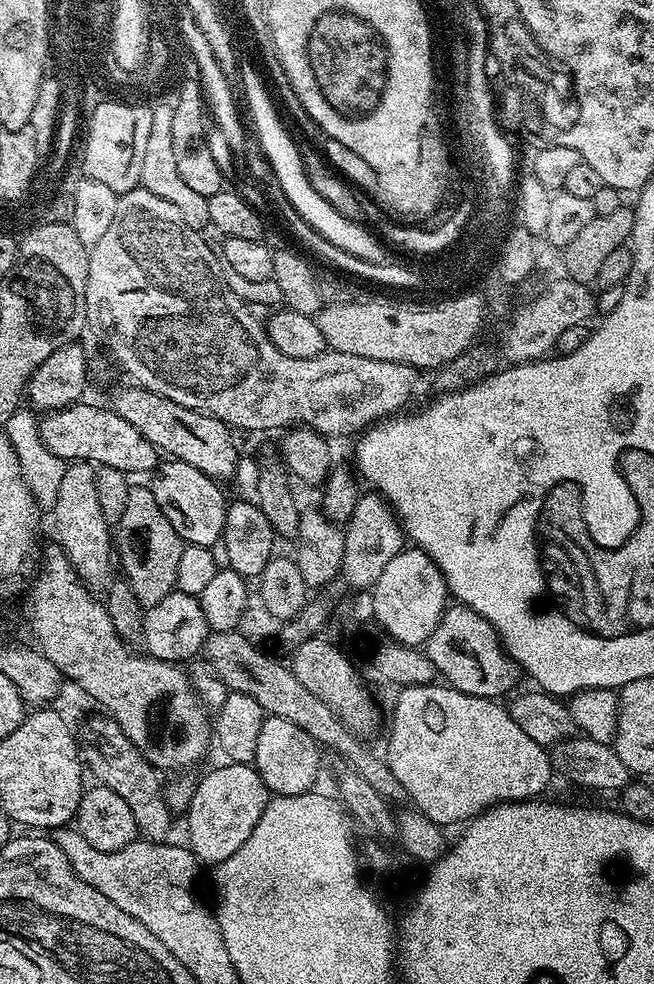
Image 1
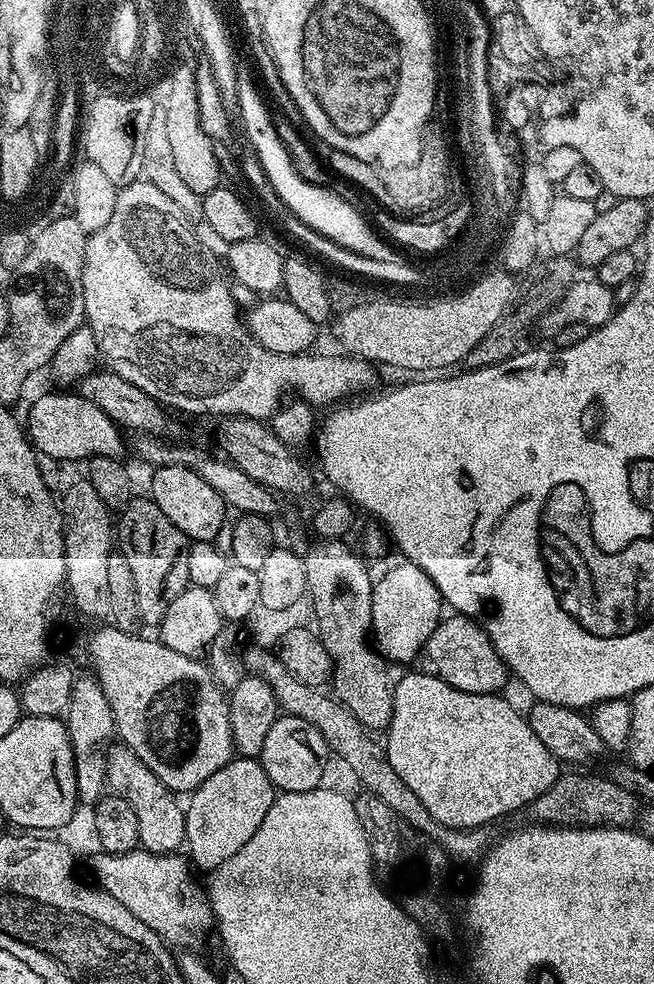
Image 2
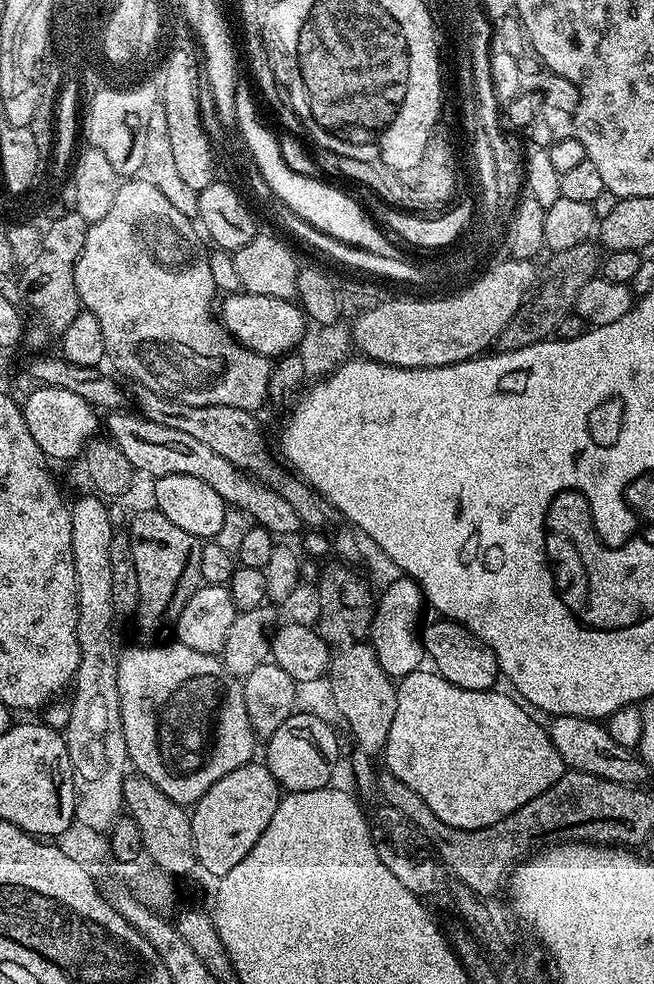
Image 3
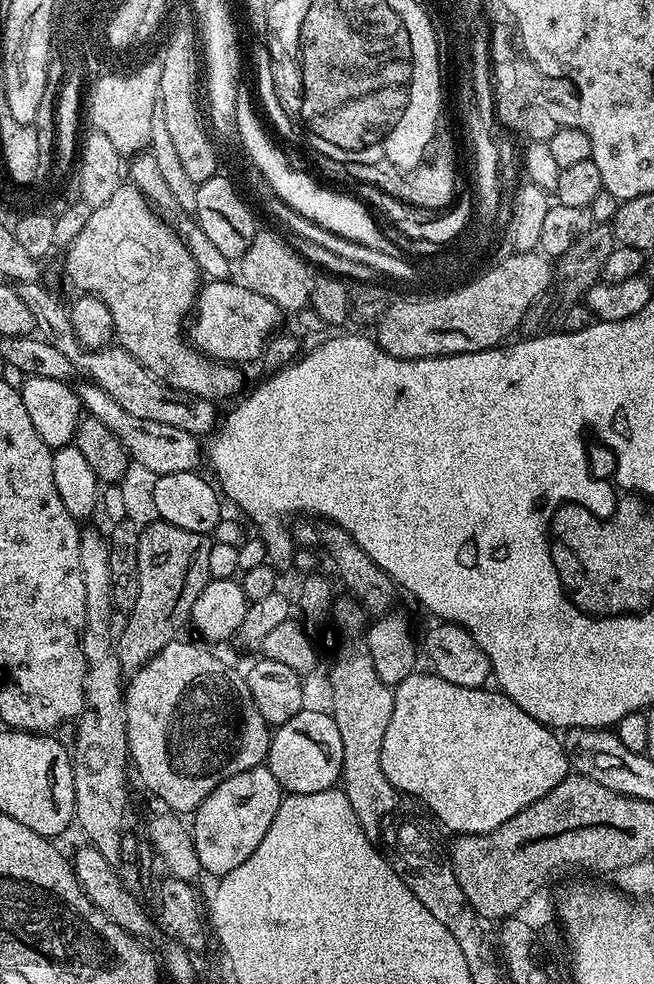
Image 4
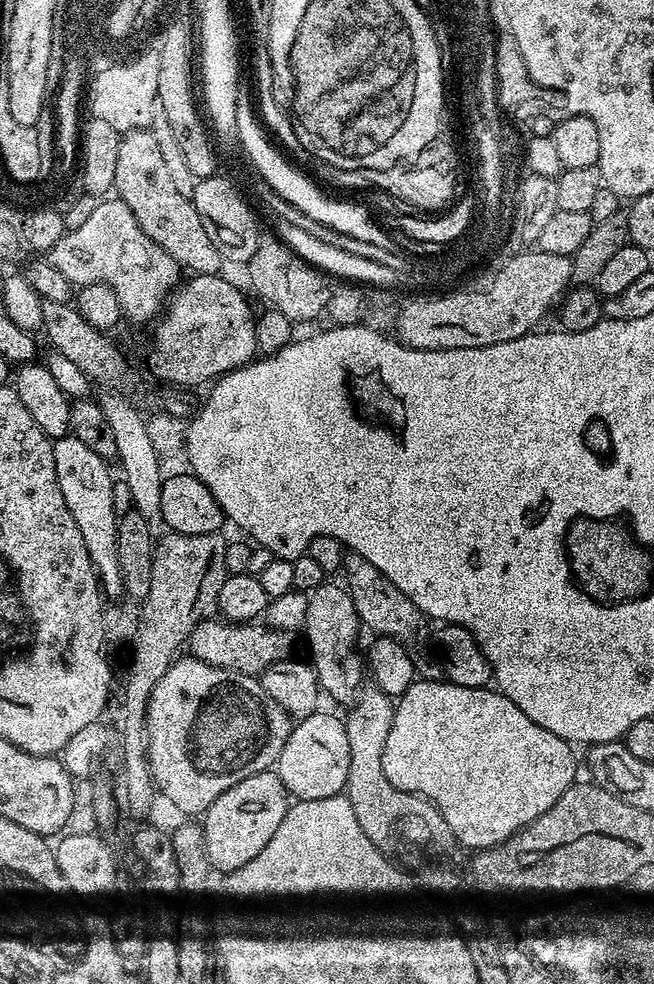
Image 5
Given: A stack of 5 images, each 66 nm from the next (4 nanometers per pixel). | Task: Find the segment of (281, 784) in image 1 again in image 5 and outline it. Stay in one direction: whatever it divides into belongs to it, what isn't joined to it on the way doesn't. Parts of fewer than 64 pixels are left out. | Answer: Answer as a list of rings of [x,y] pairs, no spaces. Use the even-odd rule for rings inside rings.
[[[323,710],[299,717],[293,723],[286,744],[282,746],[282,754],[276,759],[274,771],[282,786],[286,786],[289,797],[296,800],[341,795],[346,786],[346,774],[350,774],[350,741],[346,739],[343,719]]]

